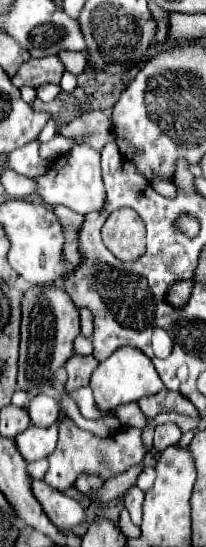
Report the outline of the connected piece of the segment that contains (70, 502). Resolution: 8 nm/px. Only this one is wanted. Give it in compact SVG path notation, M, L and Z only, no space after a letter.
M31 477L29 481L31 481L31 491L33 491L35 499L41 503L43 511L47 513L47 517L61 531L69 531L71 527L79 525L85 519L83 509L81 509L81 505L75 499L63 495L61 491L55 491L47 483L43 483L43 479Z

